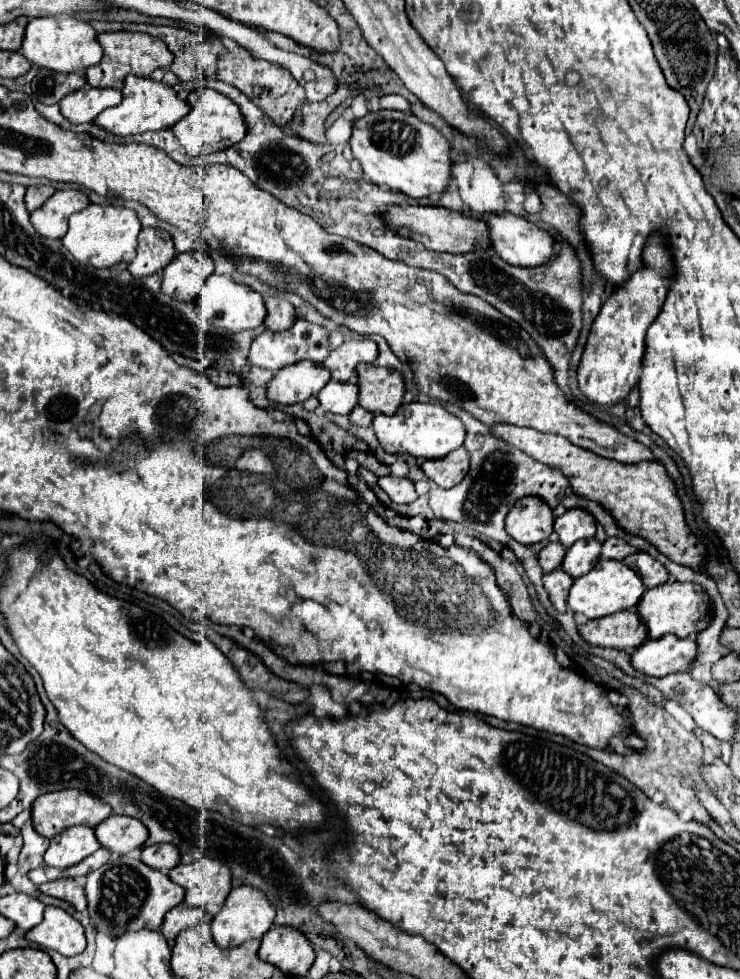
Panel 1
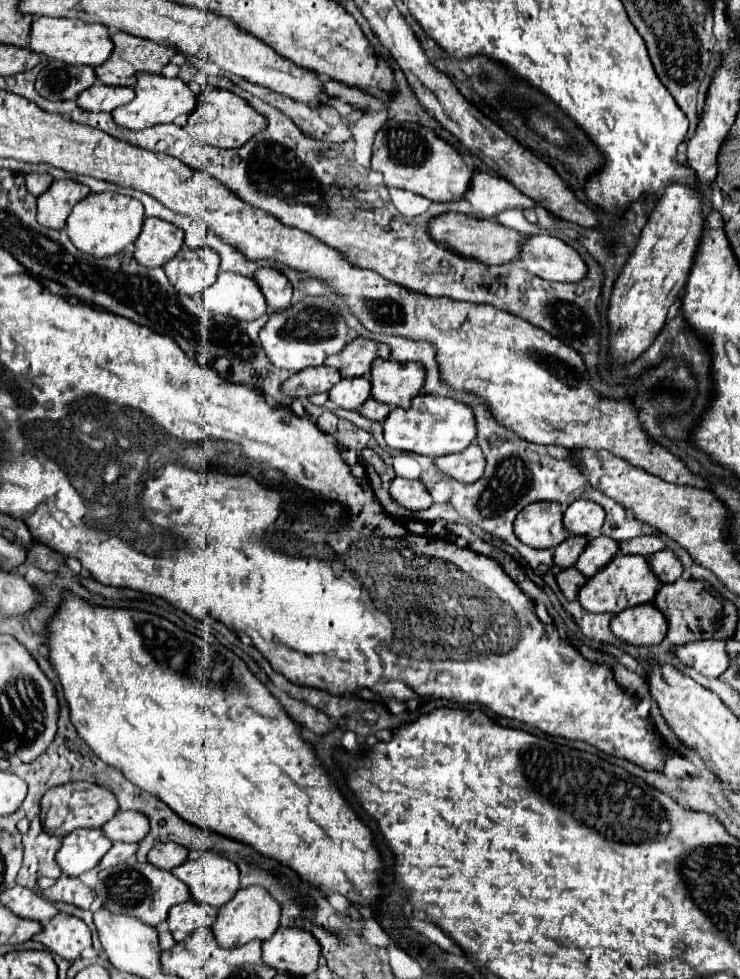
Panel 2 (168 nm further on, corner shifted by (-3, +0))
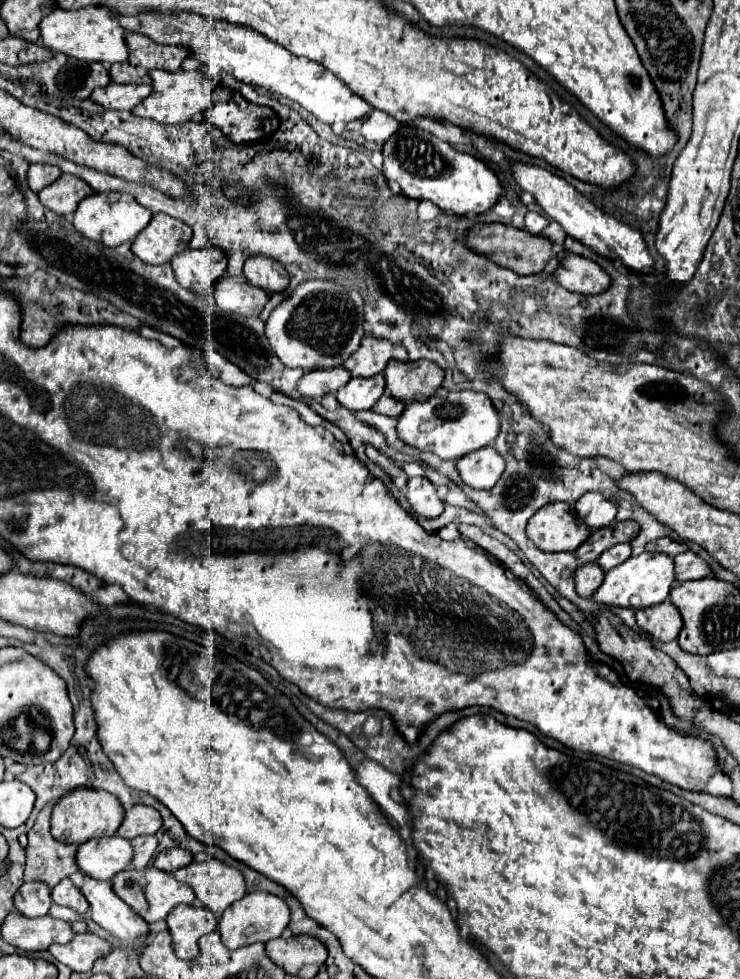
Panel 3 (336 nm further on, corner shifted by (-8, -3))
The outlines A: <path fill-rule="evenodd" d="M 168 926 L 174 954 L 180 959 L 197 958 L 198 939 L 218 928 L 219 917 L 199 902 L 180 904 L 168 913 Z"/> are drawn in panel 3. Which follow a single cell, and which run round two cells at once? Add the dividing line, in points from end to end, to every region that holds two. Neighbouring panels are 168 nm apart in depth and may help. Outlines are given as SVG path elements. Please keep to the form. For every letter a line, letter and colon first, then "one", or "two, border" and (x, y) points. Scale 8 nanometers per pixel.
A: one

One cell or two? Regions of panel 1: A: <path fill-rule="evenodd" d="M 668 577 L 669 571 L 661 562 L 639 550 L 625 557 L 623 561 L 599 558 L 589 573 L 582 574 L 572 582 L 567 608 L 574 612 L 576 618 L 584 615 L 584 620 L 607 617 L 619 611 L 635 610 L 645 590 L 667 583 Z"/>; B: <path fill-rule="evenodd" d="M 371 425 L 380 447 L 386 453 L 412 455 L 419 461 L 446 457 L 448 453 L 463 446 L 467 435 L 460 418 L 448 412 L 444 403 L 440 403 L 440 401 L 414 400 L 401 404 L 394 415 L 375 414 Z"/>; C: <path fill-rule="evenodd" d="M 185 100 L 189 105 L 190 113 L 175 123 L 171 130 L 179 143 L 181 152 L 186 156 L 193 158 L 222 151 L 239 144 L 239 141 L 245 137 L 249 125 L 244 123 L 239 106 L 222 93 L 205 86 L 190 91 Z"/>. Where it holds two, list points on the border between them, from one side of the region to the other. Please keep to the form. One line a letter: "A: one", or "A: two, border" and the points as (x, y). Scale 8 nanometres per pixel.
A: two, border (620, 561), (637, 574), (645, 589)
B: one
C: one

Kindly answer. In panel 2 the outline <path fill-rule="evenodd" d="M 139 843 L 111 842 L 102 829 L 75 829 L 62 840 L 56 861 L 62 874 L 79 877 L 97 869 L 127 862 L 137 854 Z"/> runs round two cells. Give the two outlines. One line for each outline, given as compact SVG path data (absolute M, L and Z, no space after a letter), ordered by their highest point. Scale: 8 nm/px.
M75 829L62 840L56 861L62 874L79 877L95 869L111 846L102 829Z
M113 842L111 849L103 856L97 869L108 869L127 862L137 854L139 843Z

